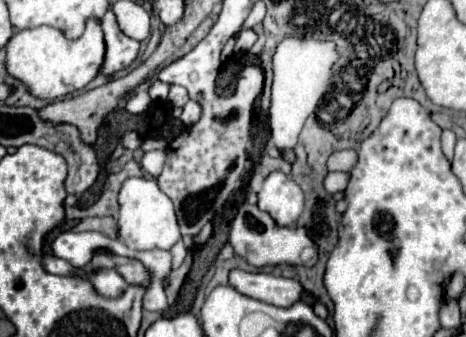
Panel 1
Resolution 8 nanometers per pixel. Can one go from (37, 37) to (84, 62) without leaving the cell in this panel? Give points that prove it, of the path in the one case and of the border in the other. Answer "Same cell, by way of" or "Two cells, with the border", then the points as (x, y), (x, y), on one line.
Same cell, by way of (61, 52)

